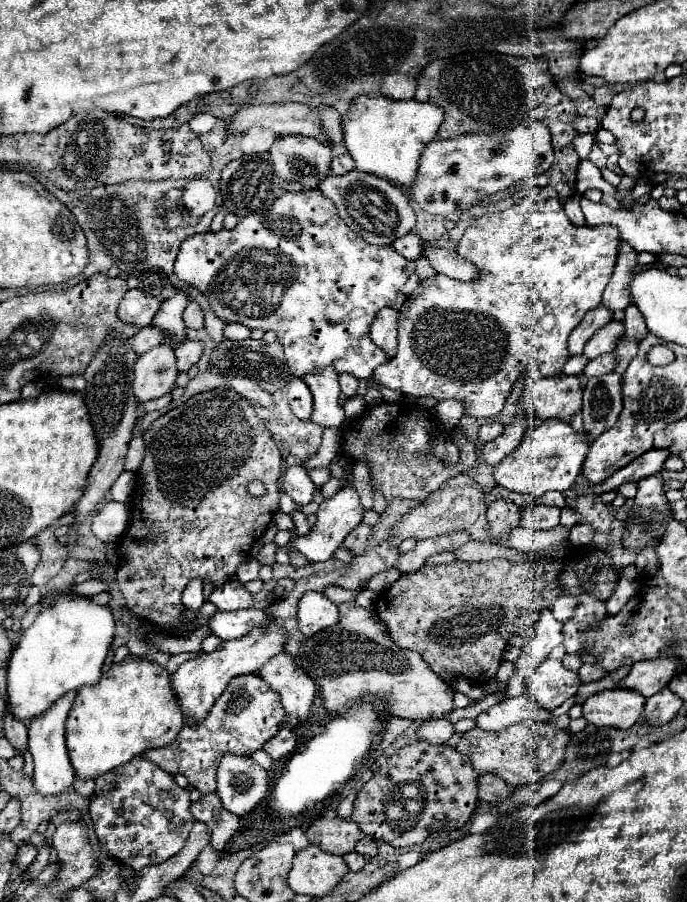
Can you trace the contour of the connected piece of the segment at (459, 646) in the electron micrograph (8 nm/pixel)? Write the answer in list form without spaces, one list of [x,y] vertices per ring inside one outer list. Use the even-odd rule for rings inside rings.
[[[547,547],[539,551],[539,561],[453,561],[425,567],[401,575],[401,579],[377,599],[375,609],[389,637],[401,649],[417,651],[439,677],[449,681],[451,675],[463,675],[483,687],[495,679],[509,637],[531,637],[539,621],[539,611],[551,609],[553,599],[561,591],[567,595],[587,591],[601,601],[613,595],[619,575],[605,551],[591,549],[587,553],[589,557],[577,559],[575,549],[571,549],[561,561],[549,561],[553,555],[557,555],[557,549]]]

